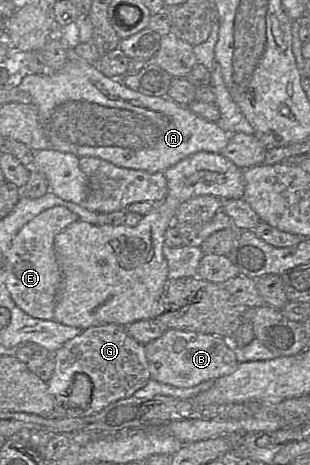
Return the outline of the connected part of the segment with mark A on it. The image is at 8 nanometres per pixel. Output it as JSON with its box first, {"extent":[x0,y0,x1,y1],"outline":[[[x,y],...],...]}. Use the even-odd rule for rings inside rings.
{"extent":[18,49,229,173],"outline":[[[68,49],[66,64],[55,72],[28,74],[18,85],[30,95],[31,103],[38,111],[39,126],[51,144],[50,149],[71,153],[77,157],[96,157],[116,166],[144,170],[148,173],[164,172],[184,158],[207,151],[221,154],[228,145],[229,134],[216,122],[207,121],[167,96],[147,96],[125,86],[121,79],[103,75],[96,64],[77,56]]]}

